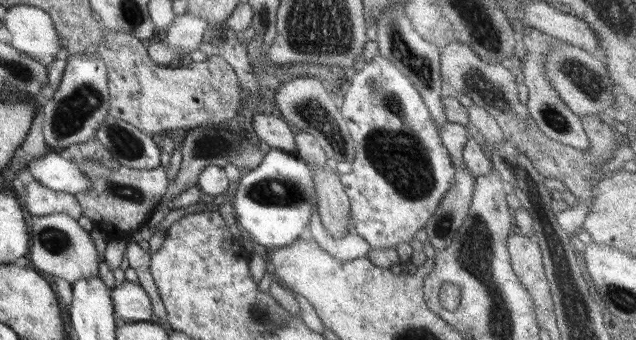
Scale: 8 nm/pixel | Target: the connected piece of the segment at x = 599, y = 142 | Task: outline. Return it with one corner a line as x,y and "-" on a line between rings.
452,44
440,54
440,76
447,91
465,93
473,105
486,110
501,129
504,138
531,161
539,175
563,182
566,190
577,199
578,205
586,204
587,208
591,208
593,185
590,184
590,178
611,159
610,153
615,148
613,131
601,121
598,114
579,116
581,128
589,141
588,150
581,151
555,142
539,130
529,116
526,105
517,98
515,77
509,71
509,64
485,63
466,45

